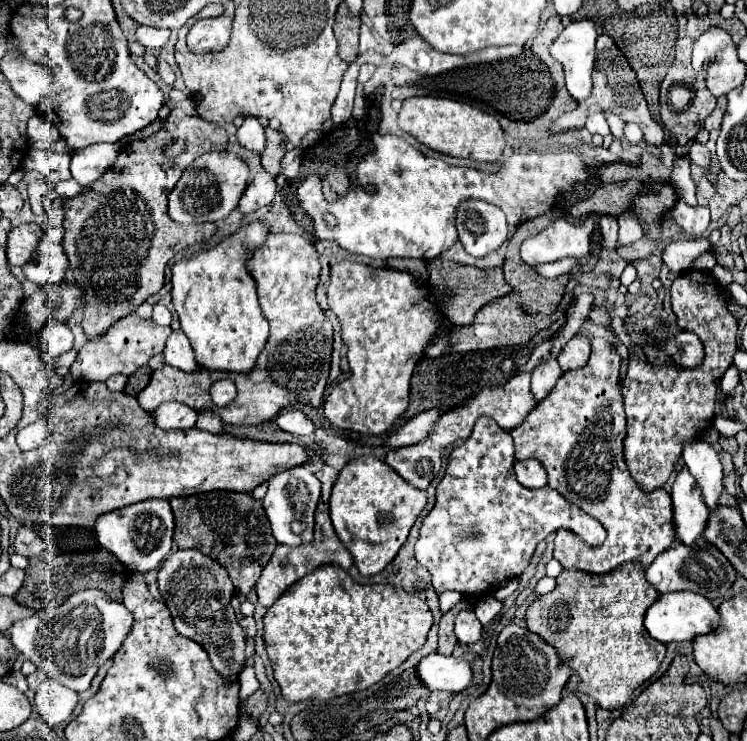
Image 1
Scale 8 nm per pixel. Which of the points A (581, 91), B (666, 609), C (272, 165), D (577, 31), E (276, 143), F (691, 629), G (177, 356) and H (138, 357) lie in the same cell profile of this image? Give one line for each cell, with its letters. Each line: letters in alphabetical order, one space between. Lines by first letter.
A D
B F
C E
G
H

